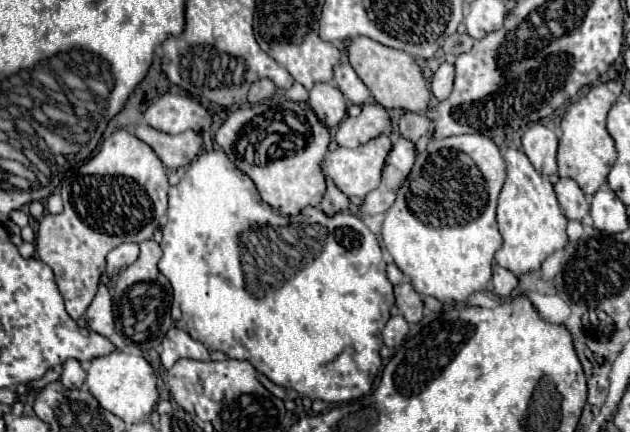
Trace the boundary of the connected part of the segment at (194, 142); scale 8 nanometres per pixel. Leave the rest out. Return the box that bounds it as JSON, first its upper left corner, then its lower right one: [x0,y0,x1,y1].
[135,123,203,169]

